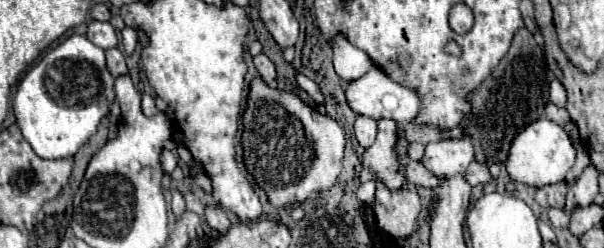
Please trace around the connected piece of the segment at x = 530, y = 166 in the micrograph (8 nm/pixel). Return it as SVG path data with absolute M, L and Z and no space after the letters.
M540 117L538 121L528 125L522 133L518 133L516 139L512 141L506 169L510 177L518 183L532 185L532 187L544 187L544 185L564 181L568 169L574 165L574 159L576 159L576 151L574 151L574 145L568 133L560 125L548 121L546 117Z

